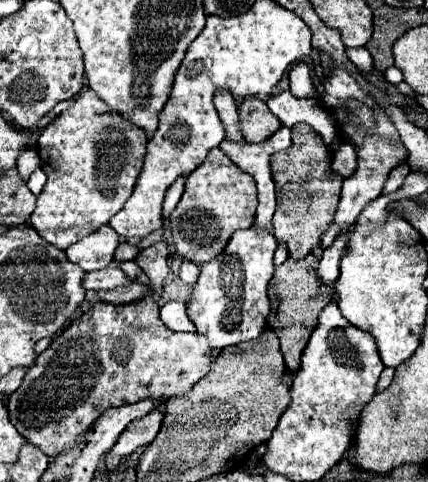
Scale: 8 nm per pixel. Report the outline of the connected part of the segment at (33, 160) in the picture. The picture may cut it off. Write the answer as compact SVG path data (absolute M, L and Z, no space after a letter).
M33 148L21 152L21 156L19 156L19 160L17 160L17 172L21 174L21 180L23 180L23 182L27 182L29 176L31 176L31 172L37 170L39 166L41 166L39 154L37 154Z

